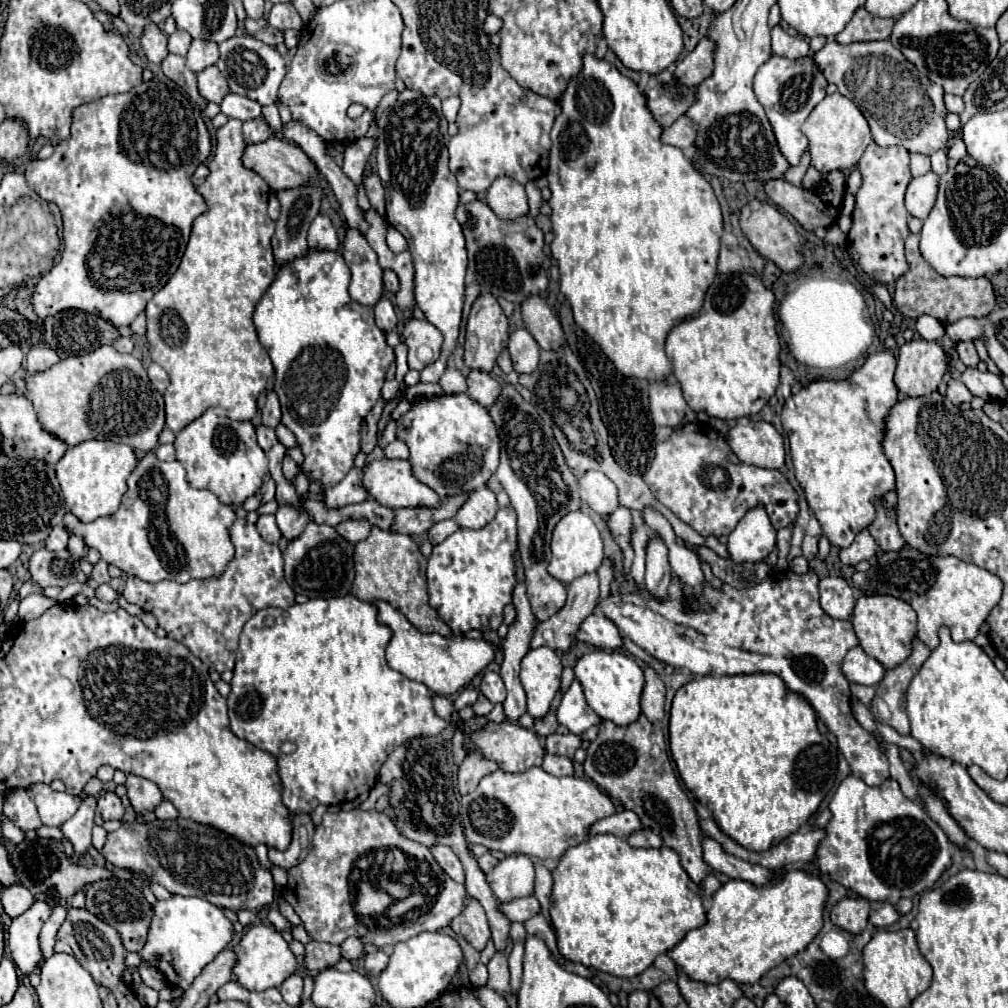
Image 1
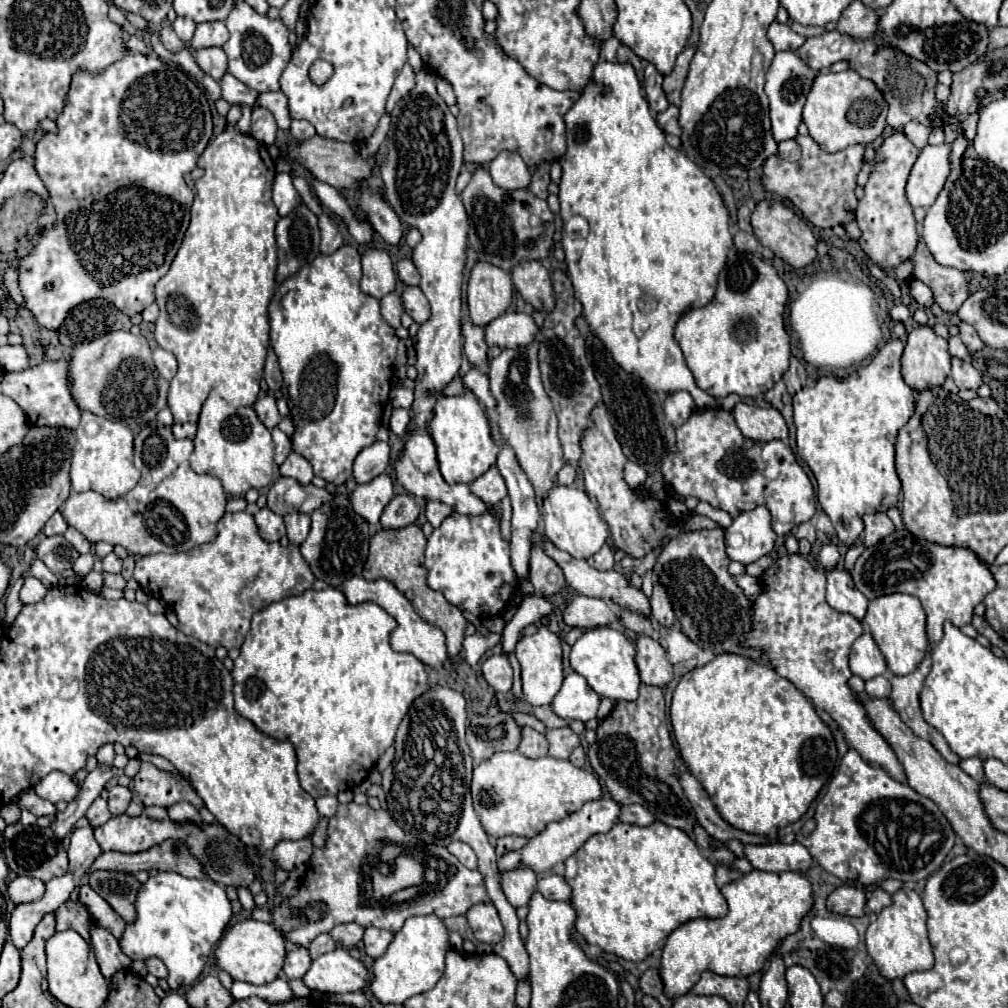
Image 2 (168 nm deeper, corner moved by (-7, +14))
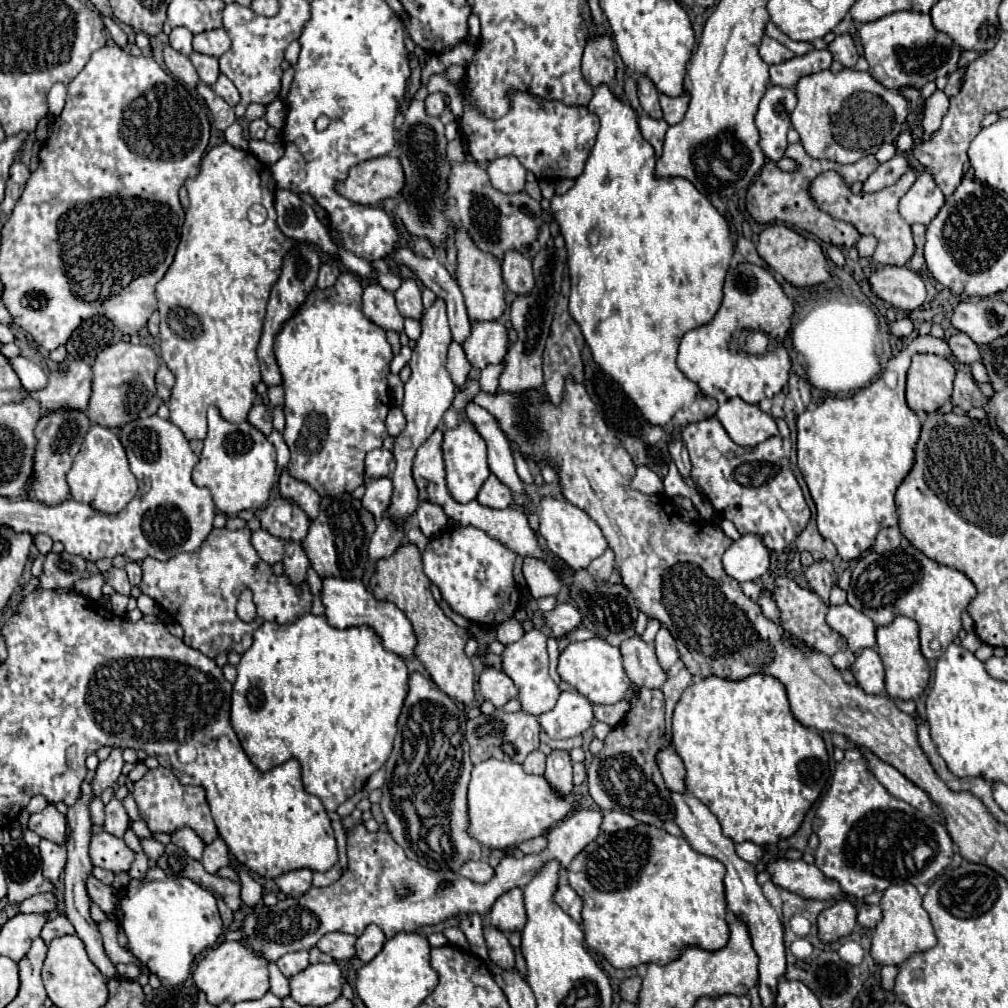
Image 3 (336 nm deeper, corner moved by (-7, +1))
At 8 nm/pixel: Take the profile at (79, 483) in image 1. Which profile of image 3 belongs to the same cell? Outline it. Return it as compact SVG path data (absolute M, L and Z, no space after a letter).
M94 424L86 434L84 444L74 458L74 466L68 472L70 494L76 502L84 502L102 514L118 514L138 492L138 480L128 468L126 452L118 440L118 436L104 426Z

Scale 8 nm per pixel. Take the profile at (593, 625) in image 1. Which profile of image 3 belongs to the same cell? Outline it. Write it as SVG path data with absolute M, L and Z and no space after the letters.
M556 604L554 610L542 612L542 618L544 618L544 622L550 628L554 638L566 636L570 630L574 630L582 622L580 612L572 604Z

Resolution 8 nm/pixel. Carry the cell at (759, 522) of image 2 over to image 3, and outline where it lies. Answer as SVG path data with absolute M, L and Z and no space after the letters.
M744 534L724 552L724 570L738 582L758 580L770 566L770 554L756 534Z

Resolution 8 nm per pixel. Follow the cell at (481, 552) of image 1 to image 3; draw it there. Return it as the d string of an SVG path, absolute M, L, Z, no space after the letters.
M474 526L442 532L434 536L422 552L424 572L430 582L440 588L448 606L466 620L480 624L502 624L510 620L520 606L520 592L512 578L514 558L516 552Z

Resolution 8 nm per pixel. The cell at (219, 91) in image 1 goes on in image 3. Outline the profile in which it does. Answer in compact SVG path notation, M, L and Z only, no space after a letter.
M192 52L190 54L190 60L194 64L194 68L198 70L198 76L204 84L212 86L220 74L220 68L218 68L218 60L214 56L206 56L206 54L200 54L200 52Z

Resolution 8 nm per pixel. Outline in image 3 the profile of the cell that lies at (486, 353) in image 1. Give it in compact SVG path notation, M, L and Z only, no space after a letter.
M456 228L454 230L456 238L456 248L458 248L458 268L456 268L456 280L458 286L464 294L466 310L470 320L486 322L486 320L498 320L506 308L504 302L504 280L502 280L502 270L500 262L490 254L484 252L476 246L476 242L468 236L466 228Z

